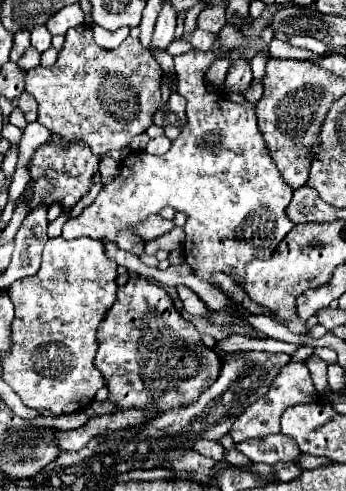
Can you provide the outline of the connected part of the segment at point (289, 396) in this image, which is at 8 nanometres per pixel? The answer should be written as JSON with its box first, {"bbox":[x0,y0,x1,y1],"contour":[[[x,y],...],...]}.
{"bbox":[229,362,319,442],"contour":[[[301,362],[301,366],[287,366],[287,374],[283,372],[273,378],[273,390],[269,390],[263,398],[259,398],[255,402],[255,406],[249,406],[241,416],[237,416],[229,434],[231,434],[233,442],[245,442],[251,438],[263,438],[267,434],[279,434],[281,432],[279,420],[281,420],[281,414],[285,412],[285,408],[295,406],[295,404],[313,402],[317,398],[319,398],[319,394],[313,388],[313,380],[311,380],[307,366],[303,362]]]}

